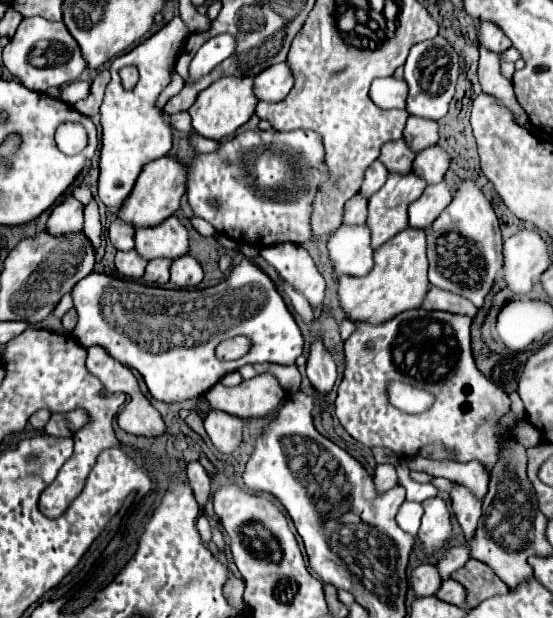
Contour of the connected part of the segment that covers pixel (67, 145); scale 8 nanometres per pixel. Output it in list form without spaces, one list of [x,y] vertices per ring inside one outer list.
[[[64,123],[56,131],[56,143],[58,143],[60,151],[66,155],[78,153],[86,147],[86,131],[80,125]]]

